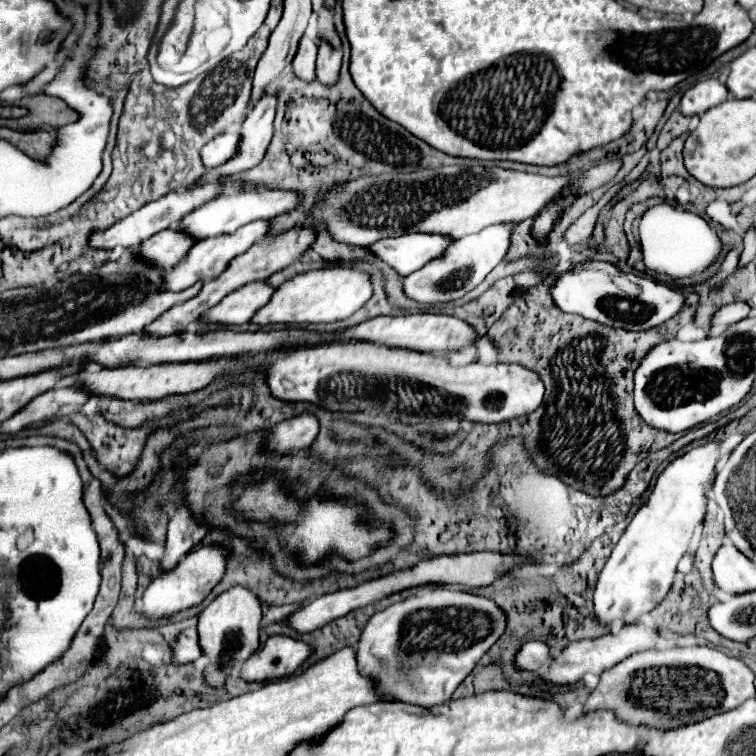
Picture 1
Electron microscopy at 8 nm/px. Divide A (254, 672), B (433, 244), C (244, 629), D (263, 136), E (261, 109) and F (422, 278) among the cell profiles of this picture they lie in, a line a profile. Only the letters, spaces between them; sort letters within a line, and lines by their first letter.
A
B
C
D E
F

